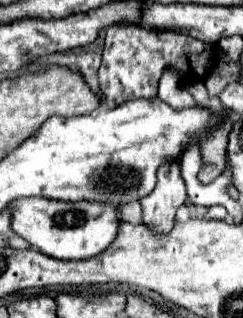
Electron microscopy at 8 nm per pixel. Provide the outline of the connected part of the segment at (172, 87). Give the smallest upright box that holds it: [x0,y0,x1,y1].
[158,69,195,109]

